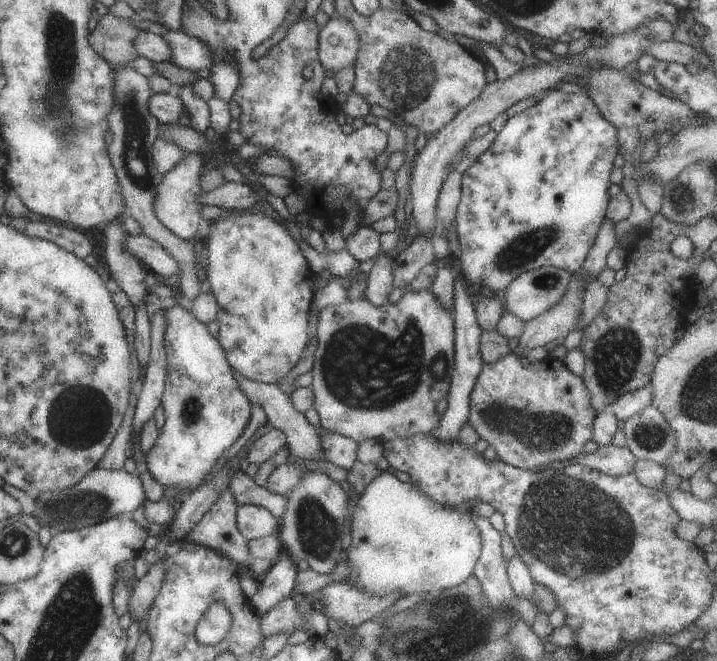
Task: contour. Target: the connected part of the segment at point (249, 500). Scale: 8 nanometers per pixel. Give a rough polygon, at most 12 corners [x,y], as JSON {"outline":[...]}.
{"outline":[[244,467],[229,478],[238,506],[258,505],[277,519],[284,495],[258,486]]}

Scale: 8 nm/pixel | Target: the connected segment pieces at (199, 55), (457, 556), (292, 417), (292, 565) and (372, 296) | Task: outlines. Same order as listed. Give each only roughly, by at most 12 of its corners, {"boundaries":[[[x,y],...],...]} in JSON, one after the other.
{"boundaries":[[[184,31],[163,37],[168,61],[191,71],[216,64],[210,47]],[[381,472],[356,499],[350,573],[371,595],[446,590],[481,532]],[[233,372],[240,390],[286,435],[290,454],[321,458],[320,434],[277,383]],[[297,556],[274,562],[251,596],[264,616],[293,596],[299,573]],[[382,251],[367,275],[364,298],[374,306],[390,303],[392,258]]]}

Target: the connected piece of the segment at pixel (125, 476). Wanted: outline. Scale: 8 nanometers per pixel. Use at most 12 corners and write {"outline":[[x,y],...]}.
{"outline":[[93,468],[76,484],[35,498],[53,533],[132,512],[142,482]]}

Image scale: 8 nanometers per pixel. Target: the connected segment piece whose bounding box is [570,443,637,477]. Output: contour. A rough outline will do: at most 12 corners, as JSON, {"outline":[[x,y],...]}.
{"outline":[[612,443],[570,460],[615,477],[632,473],[637,458]]}

